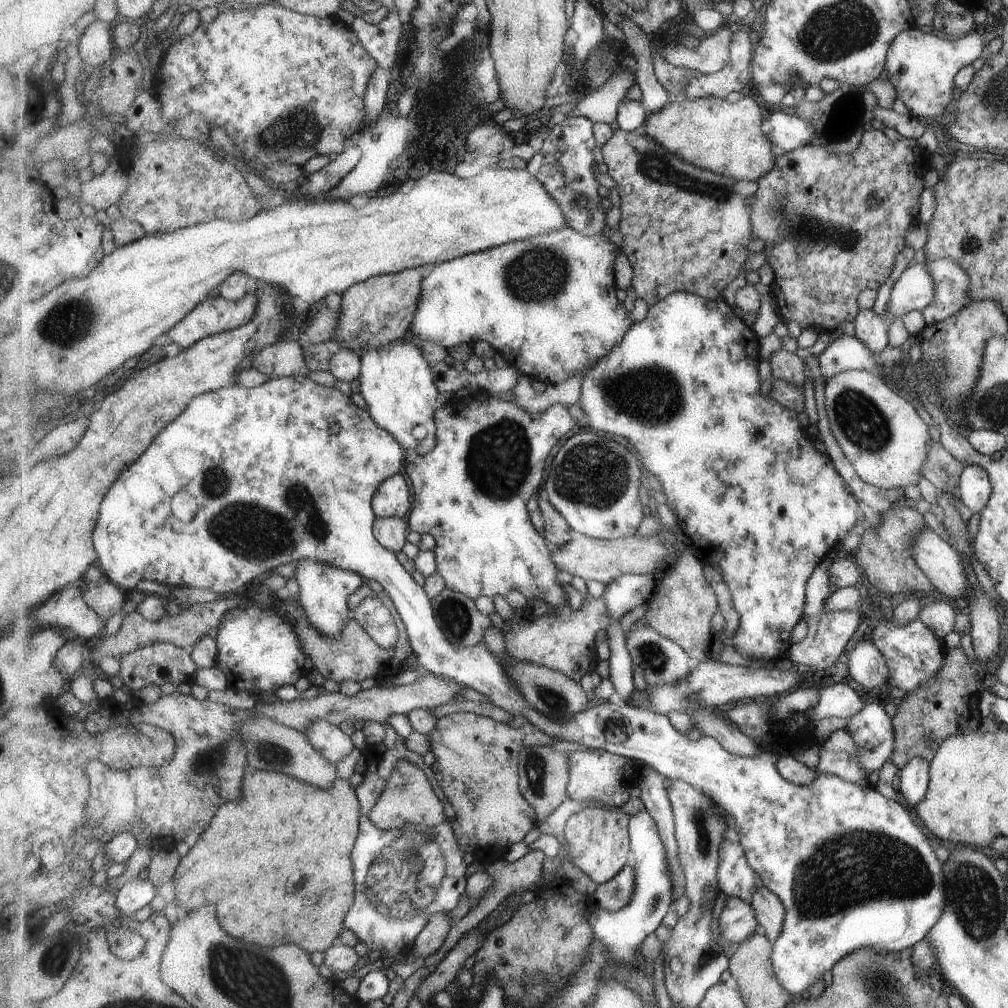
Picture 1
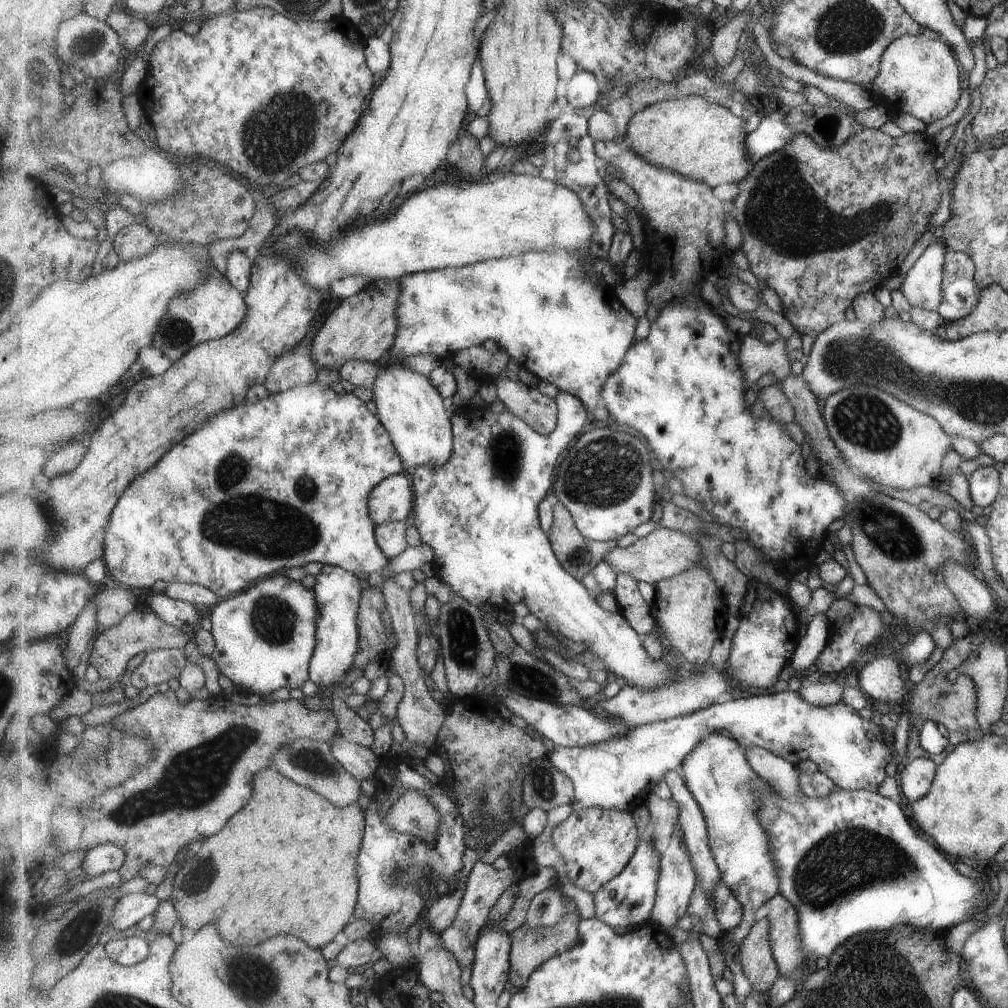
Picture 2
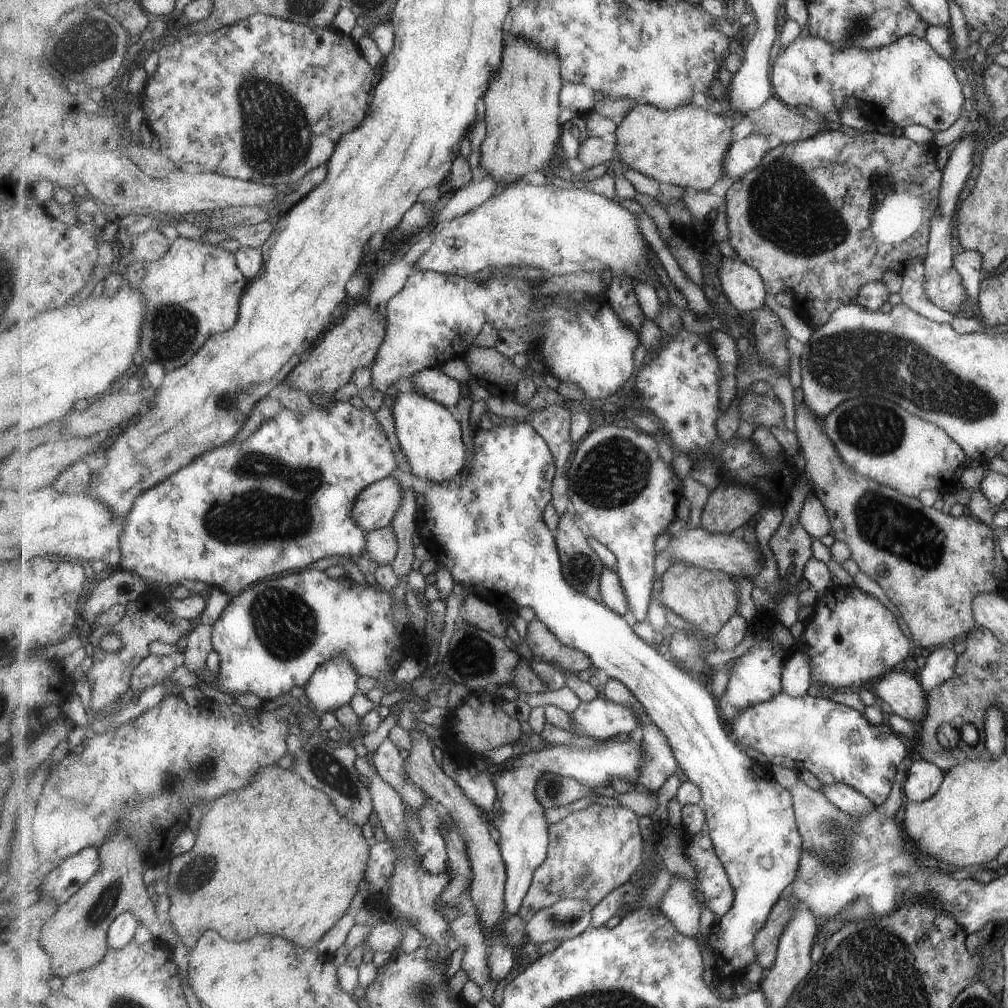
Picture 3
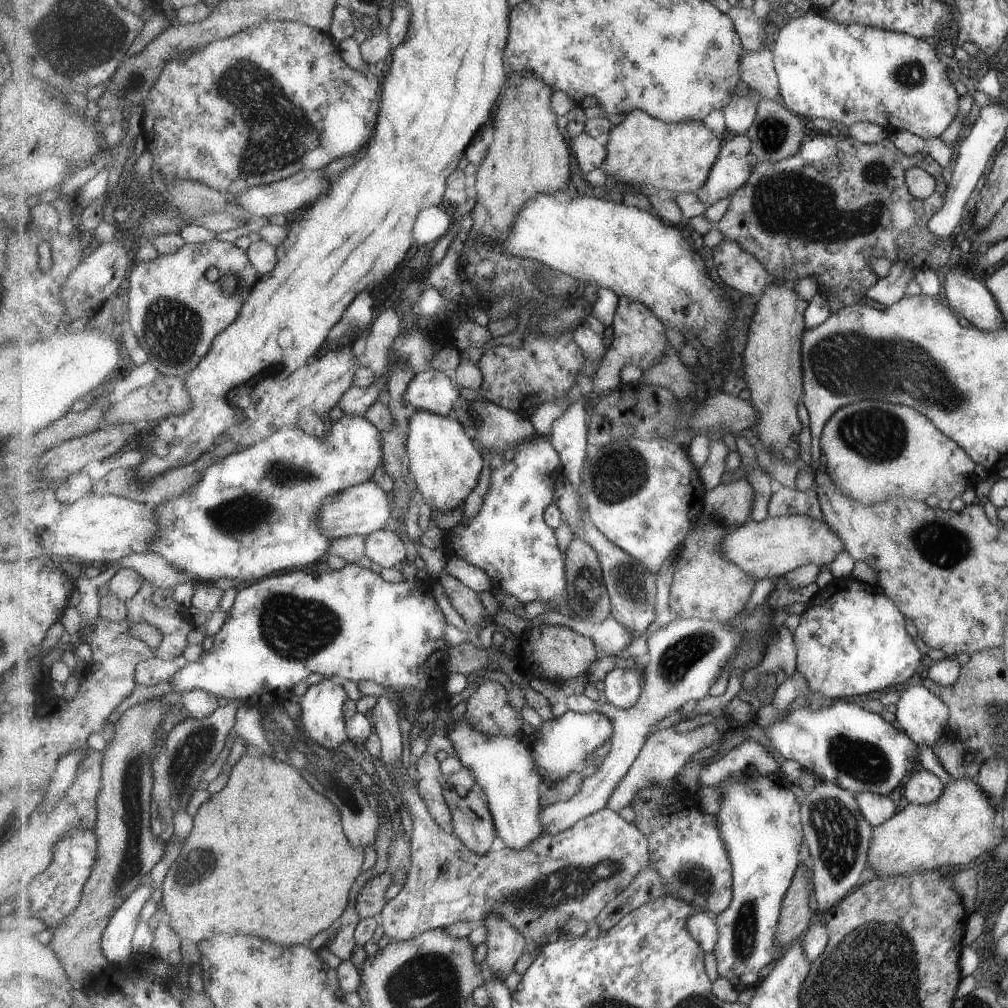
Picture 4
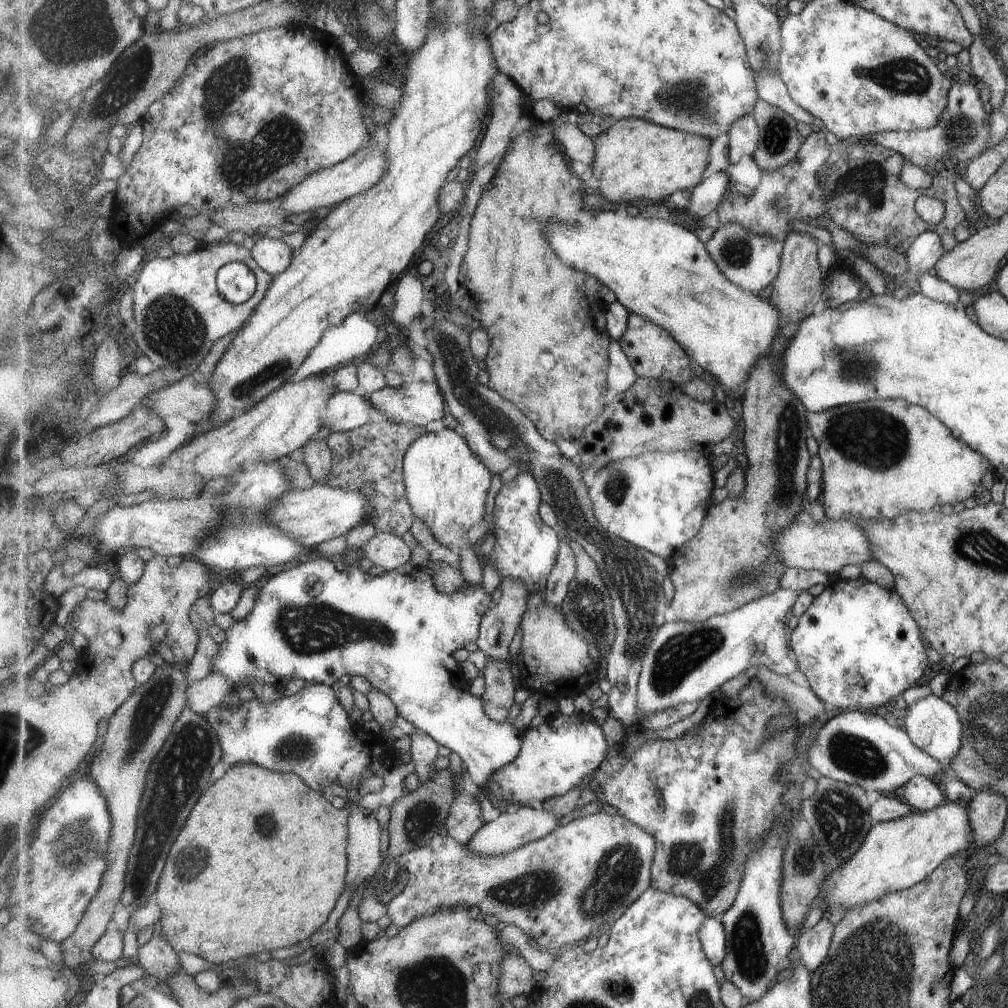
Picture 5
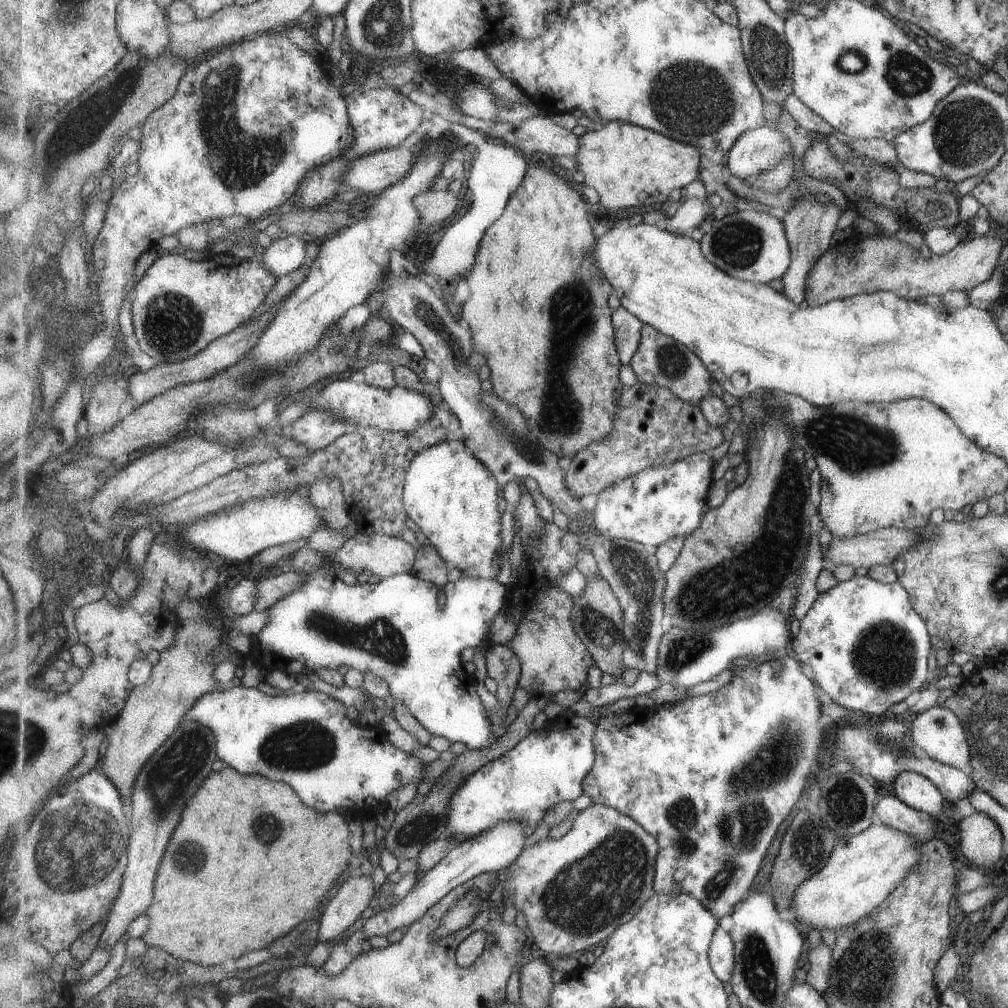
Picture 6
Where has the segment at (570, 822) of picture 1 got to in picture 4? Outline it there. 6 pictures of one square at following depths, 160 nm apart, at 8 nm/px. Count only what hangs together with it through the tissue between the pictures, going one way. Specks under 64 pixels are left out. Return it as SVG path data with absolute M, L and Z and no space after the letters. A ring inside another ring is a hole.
M382 696L377 698L377 702L369 714L369 720L374 725L375 732L378 734L381 740L381 757L382 762L387 765L387 770L391 771L393 784L396 782L397 790L400 792L401 802L407 804L406 807L411 814L413 820L413 831L411 836L412 844L412 863L410 869L408 870L408 876L403 888L398 892L394 898L388 901L386 907L382 910L381 916L383 917L383 929L385 930L384 935L389 935L392 941L404 941L415 938L419 936L422 932L433 930L433 929L445 929L449 928L451 924L455 922L477 922L481 925L488 918L490 914L498 914L500 917L503 916L505 920L508 920L518 931L523 934L526 940L539 940L543 943L543 939L556 932L559 934L560 928L564 926L563 922L569 920L569 918L578 919L579 921L585 921L590 923L595 921L597 916L603 912L603 909L612 901L617 898L634 880L635 877L644 869L651 864L651 852L650 852L650 842L648 836L645 836L644 832L636 825L636 823L627 822L623 816L619 816L618 812L611 810L609 807L598 810L585 818L579 819L571 828L564 830L556 835L550 835L545 833L539 835L530 845L520 848L519 850L505 847L500 851L492 850L491 852L480 855L476 852L470 851L467 845L457 836L453 831L443 828L432 816L430 810L428 809L428 804L424 801L421 796L420 791L414 792L417 782L410 780L410 776L407 773L407 762L409 760L409 755L407 753L407 740L405 739L405 730L402 726L401 716L395 707L394 701L390 700L388 696Z

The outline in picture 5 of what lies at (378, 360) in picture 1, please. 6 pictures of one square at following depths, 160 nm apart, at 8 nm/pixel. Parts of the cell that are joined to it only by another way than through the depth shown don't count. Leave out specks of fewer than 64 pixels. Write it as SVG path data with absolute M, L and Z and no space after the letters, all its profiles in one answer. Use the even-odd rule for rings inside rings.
M443 429L421 435L406 452L404 481L414 515L432 532L445 548L455 551L480 544L494 532L485 522L487 494L493 484L493 473L473 452L459 429Z

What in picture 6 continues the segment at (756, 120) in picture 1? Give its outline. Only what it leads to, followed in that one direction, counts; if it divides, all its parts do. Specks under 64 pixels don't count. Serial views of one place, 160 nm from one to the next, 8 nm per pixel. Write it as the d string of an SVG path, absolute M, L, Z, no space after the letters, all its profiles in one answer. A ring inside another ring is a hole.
M611 121L600 130L580 134L580 152L576 157L579 163L579 184L592 186L599 194L601 203L607 209L651 208L670 200L674 188L683 189L693 180L700 178L701 155L703 150L695 145L682 143L653 129L646 129L623 121Z

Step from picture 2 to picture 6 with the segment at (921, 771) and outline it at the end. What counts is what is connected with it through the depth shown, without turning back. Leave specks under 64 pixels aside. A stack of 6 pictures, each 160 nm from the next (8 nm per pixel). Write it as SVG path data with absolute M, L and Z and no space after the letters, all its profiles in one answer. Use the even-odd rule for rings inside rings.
M901 771L892 782L889 792L911 808L933 817L939 815L944 799L932 781L911 771Z

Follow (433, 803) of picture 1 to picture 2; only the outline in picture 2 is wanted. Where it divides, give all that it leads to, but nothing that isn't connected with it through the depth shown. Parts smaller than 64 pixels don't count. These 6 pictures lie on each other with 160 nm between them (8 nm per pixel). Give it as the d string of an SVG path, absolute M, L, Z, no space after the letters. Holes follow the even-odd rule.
M410 790L393 799L384 811L384 821L397 832L435 837L440 816L431 796Z

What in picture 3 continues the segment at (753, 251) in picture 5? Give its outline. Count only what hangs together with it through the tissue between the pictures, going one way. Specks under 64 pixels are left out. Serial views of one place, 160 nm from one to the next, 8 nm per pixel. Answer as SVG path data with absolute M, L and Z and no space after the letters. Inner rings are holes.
M738 257L721 260L722 265L717 272L722 290L741 315L765 306L768 293L761 274Z

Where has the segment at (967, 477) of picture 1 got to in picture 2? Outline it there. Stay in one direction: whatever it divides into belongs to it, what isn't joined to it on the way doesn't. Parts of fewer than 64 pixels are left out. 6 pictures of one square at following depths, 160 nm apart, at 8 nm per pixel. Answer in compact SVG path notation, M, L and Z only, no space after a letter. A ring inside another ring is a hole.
M978 466L967 478L967 488L973 506L985 507L991 504L1000 490L998 466Z

